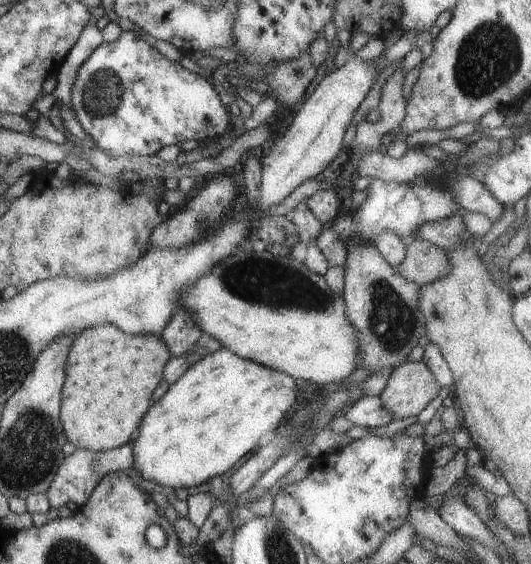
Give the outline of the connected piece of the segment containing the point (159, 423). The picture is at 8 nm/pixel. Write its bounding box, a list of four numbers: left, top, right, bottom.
[133,348,298,489]

